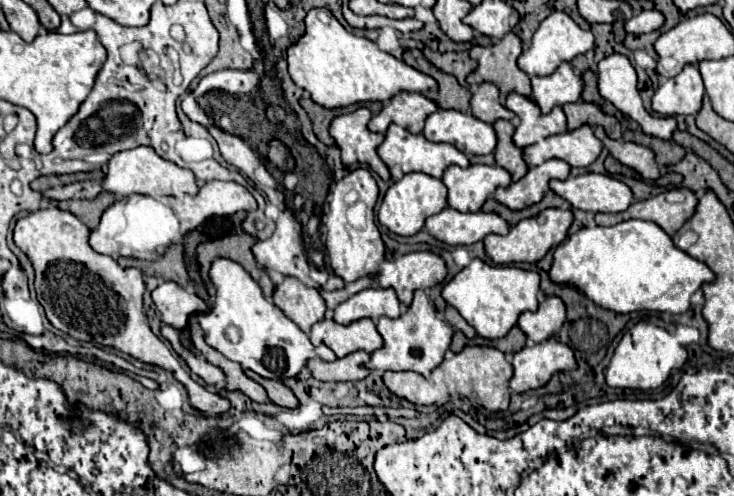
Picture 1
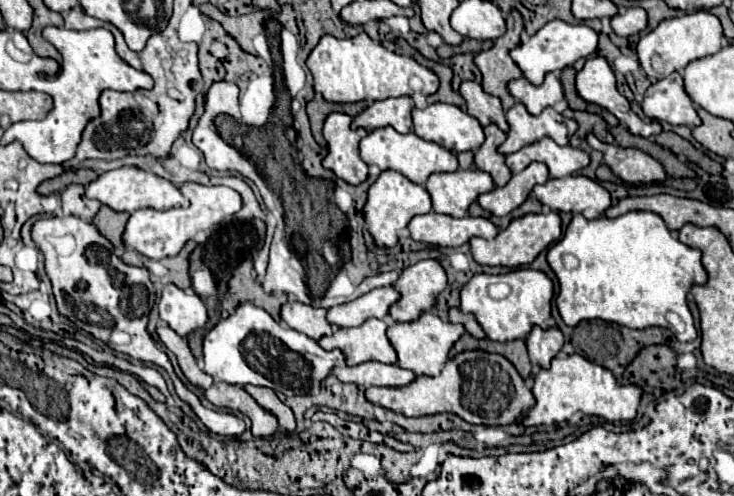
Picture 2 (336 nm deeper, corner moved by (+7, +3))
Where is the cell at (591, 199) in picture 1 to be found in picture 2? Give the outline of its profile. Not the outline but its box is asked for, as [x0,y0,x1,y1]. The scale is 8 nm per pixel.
[533,175,611,219]

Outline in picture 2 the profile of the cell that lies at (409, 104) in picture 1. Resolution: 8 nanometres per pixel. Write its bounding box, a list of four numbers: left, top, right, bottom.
[351,97,415,133]

